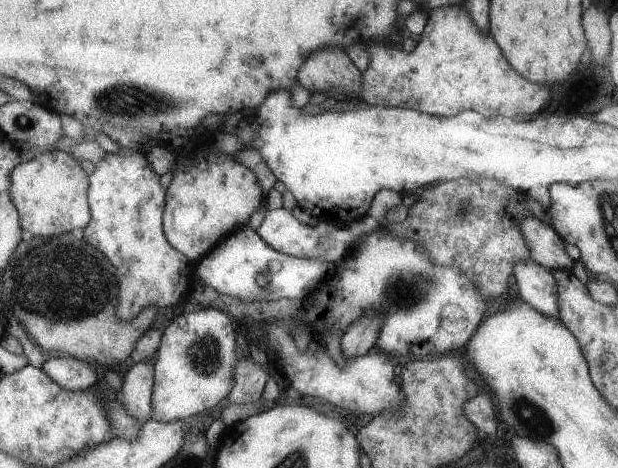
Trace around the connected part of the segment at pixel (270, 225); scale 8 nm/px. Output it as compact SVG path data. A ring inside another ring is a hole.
M284 208L273 209L264 212L264 217L256 227L256 233L268 247L283 252L286 255L297 258L306 259L324 259L324 261L332 262L336 258L344 259L348 255L352 255L352 245L364 237L370 235L372 231L376 231L381 225L376 219L368 217L366 214L358 221L351 221L346 225L345 229L332 227L333 223L317 220L316 225L310 226L299 222L292 214Z

